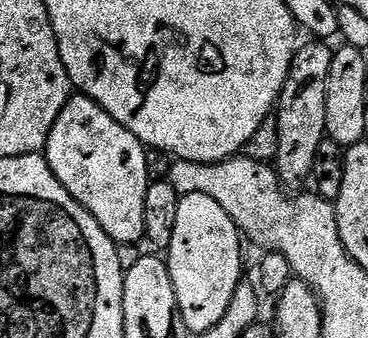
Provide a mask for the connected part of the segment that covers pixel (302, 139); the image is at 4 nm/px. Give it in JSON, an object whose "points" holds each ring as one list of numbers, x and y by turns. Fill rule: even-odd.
{"points":[[313,39,308,42,310,45,302,44,289,68,289,74,285,85,281,89,281,97,275,106,275,118,278,123,279,147,275,160,277,178,282,186,290,190,297,189,301,184,308,182,311,178,311,167,315,167,315,150,319,143,323,143,327,127,327,83,331,75,331,63,333,62,334,50,328,49,326,42,321,39]]}

